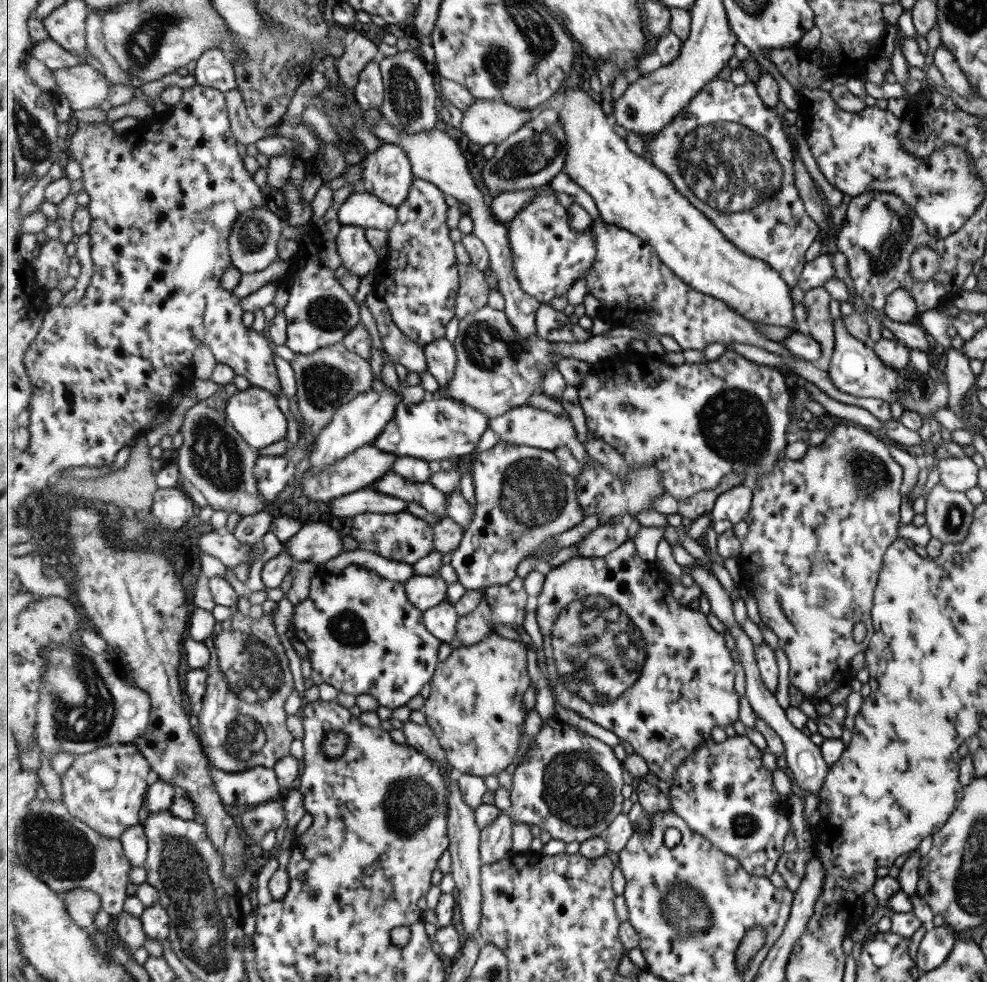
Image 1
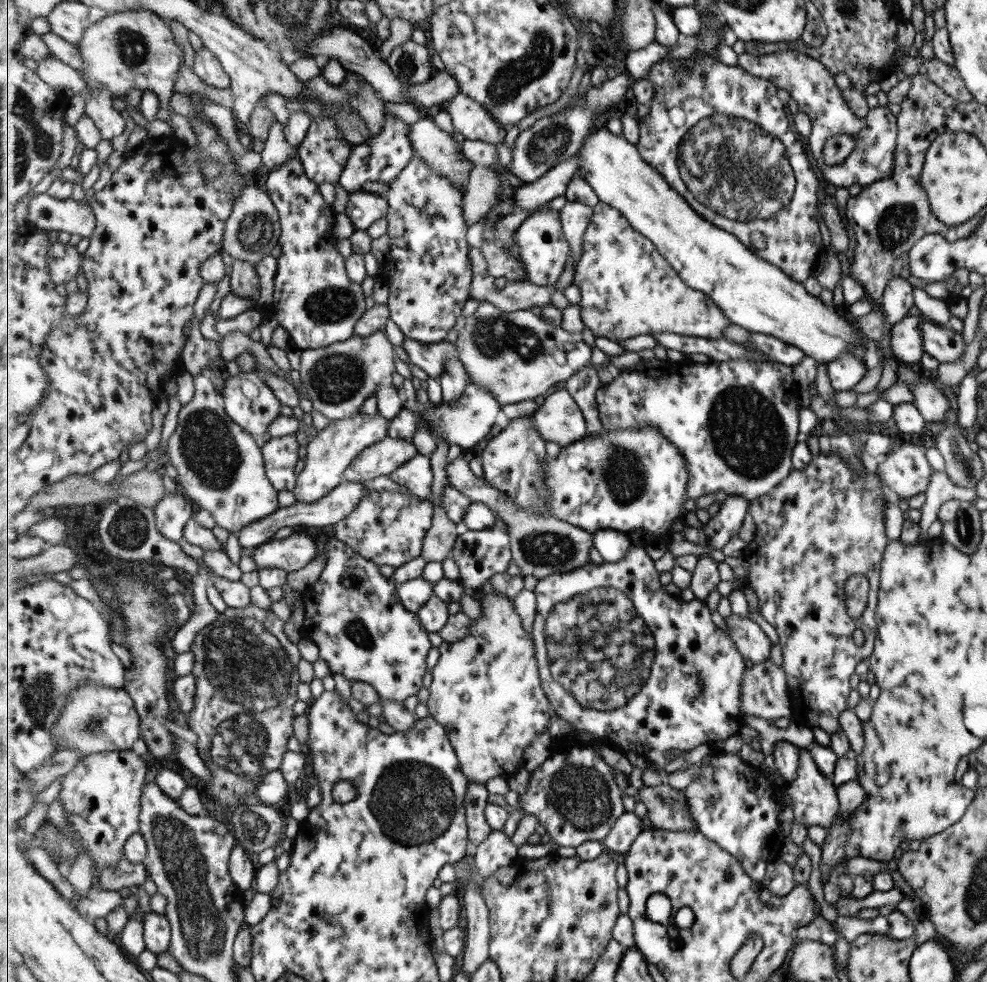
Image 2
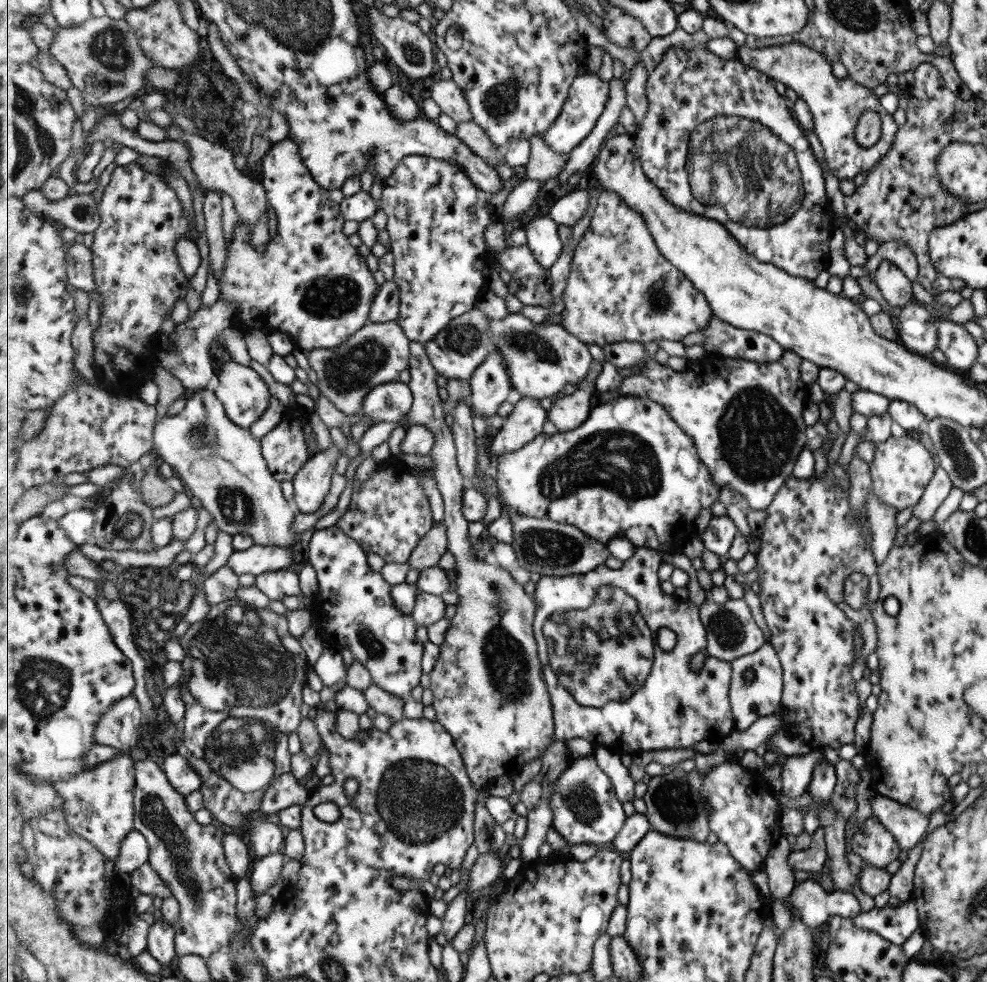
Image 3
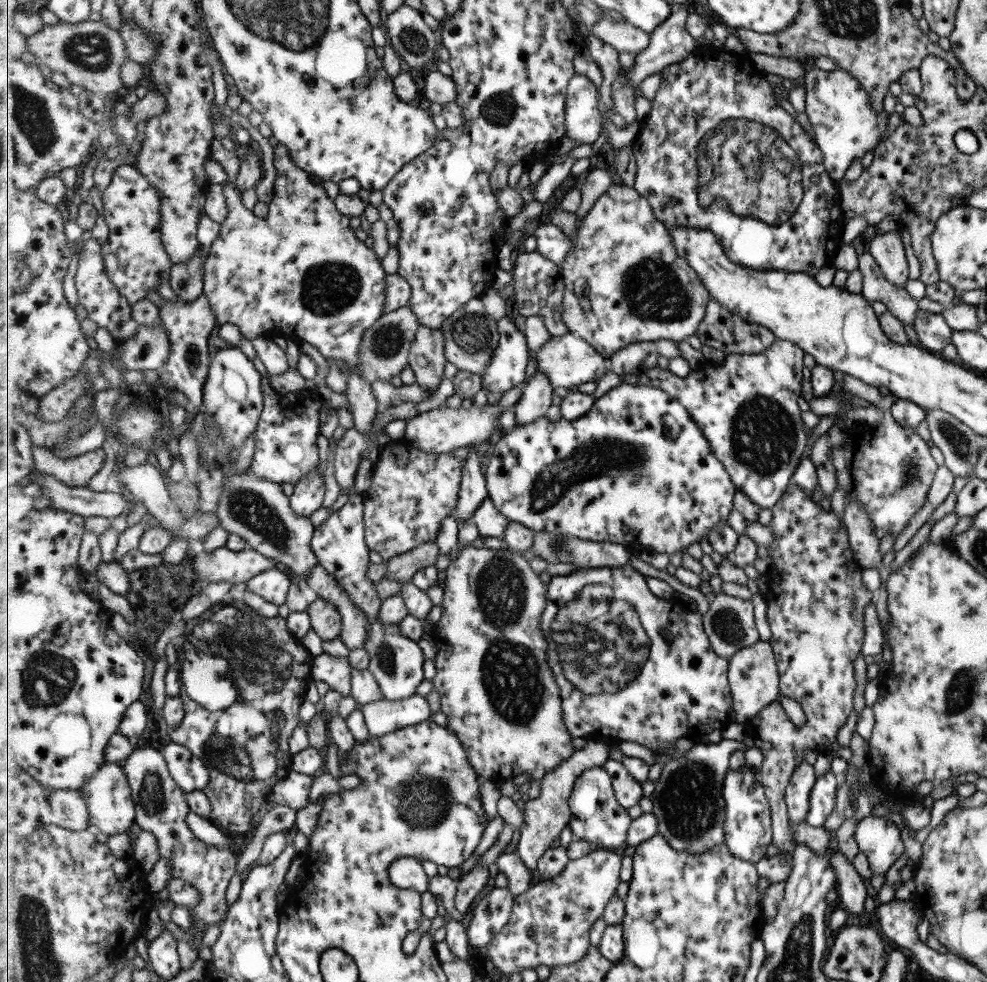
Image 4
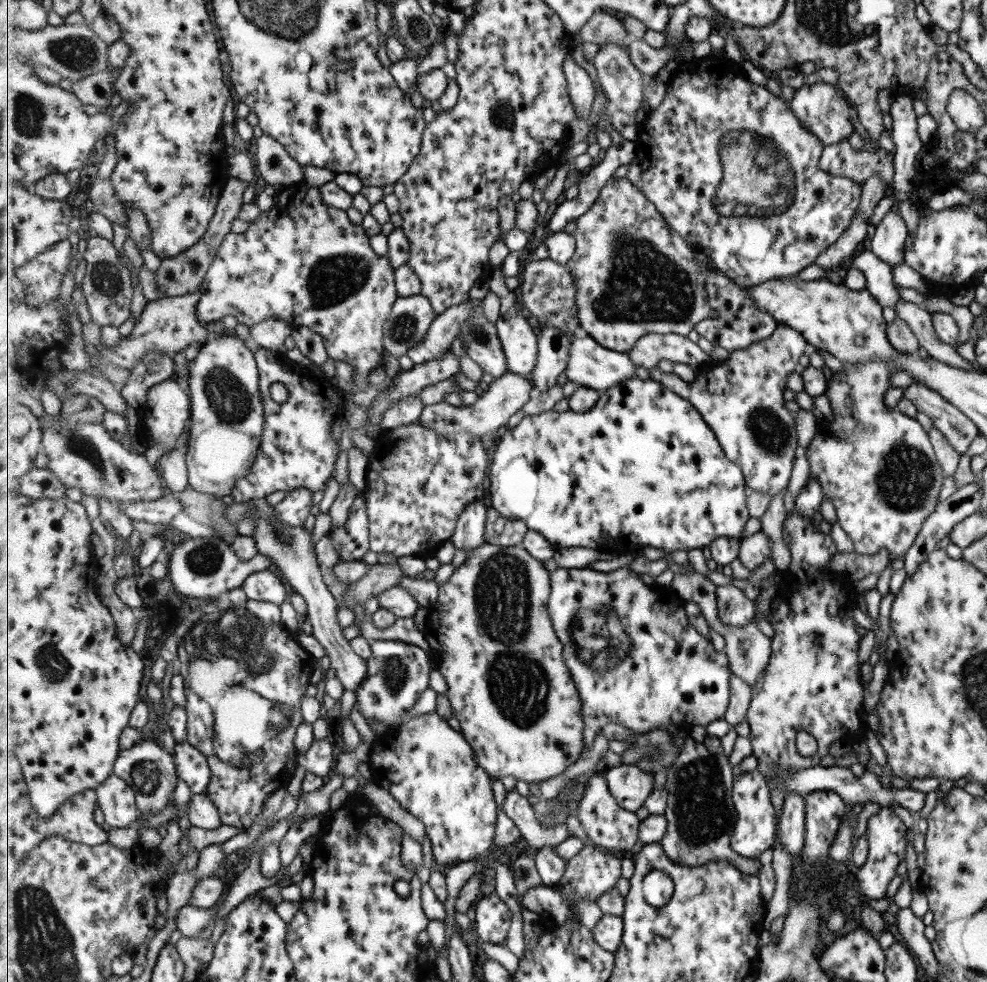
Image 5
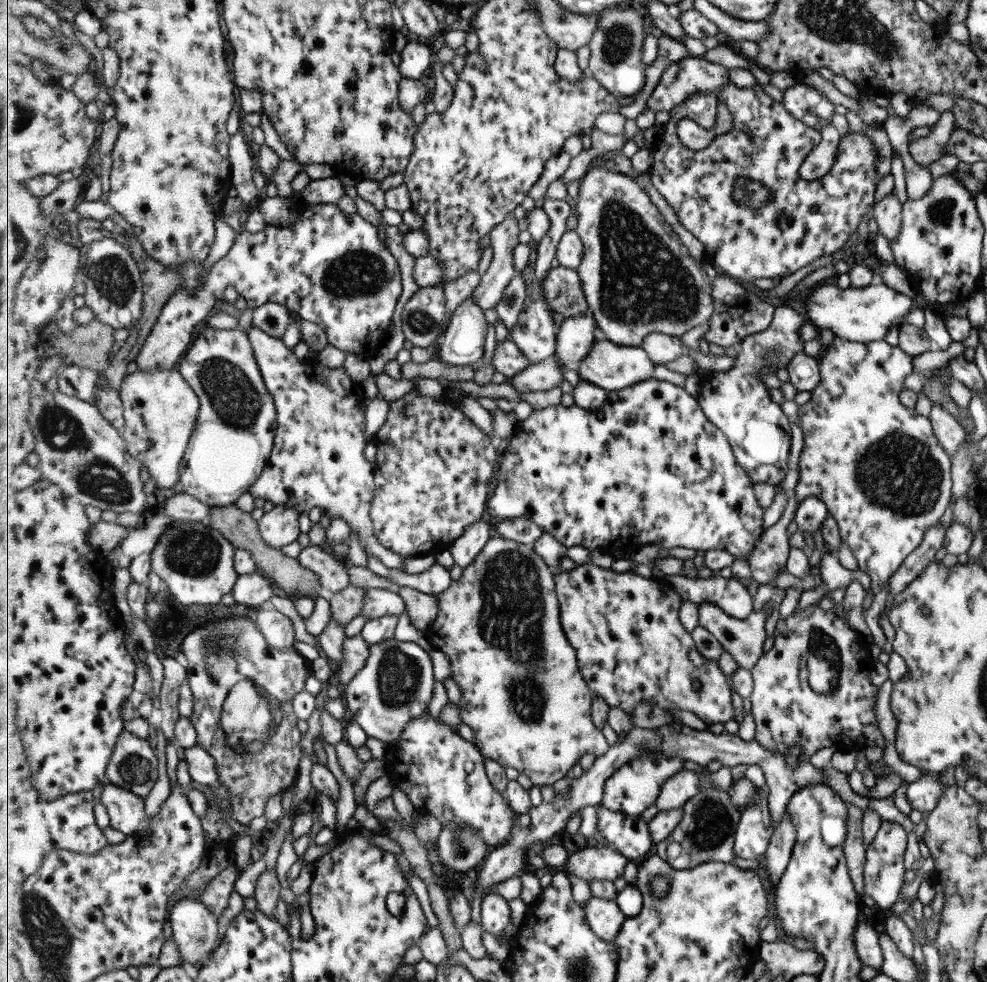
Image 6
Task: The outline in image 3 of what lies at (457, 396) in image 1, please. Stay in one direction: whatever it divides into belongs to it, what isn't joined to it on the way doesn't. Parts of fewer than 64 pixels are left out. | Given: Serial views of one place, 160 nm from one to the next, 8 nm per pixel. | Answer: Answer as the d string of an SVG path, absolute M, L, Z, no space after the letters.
M509 313L502 320L489 319L493 350L504 352L511 382L523 396L543 400L553 394L562 395L567 384L578 385L591 370L593 356L588 343L565 330L561 325L535 324L522 313Z

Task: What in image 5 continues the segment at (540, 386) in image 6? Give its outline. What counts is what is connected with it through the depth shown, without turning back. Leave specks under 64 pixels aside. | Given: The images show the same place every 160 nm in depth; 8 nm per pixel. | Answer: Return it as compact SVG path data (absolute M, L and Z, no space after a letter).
M507 372L503 376L494 379L486 392L472 405L453 405L443 401L433 405L427 405L420 416L420 422L432 427L440 436L458 436L460 432L468 432L471 436L485 436L497 432L501 426L506 426L509 418L522 410L523 406L533 398L535 386L530 376Z

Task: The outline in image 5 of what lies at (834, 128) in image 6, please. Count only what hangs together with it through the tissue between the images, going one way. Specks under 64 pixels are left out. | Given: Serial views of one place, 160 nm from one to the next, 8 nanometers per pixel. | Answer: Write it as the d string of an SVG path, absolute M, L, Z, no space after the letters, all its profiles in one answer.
M844 138L837 144L825 145L819 166L830 175L844 175L861 186L870 176L878 174L887 189L893 183L893 159L893 153L871 154L869 150L853 150Z

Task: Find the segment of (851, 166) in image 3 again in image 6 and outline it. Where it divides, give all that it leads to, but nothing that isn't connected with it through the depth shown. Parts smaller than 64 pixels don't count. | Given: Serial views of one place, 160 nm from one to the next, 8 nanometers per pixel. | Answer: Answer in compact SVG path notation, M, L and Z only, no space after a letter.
M801 81L786 88L780 102L789 114L800 119L805 126L812 127L813 130L821 130L830 124L834 115L834 105L829 103L825 95Z

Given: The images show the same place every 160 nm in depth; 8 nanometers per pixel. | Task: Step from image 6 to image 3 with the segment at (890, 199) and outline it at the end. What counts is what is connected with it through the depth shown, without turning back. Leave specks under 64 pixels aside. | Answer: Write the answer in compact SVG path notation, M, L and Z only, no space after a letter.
M882 260L876 268L872 280L880 290L883 300L898 310L913 301L911 281L891 262Z

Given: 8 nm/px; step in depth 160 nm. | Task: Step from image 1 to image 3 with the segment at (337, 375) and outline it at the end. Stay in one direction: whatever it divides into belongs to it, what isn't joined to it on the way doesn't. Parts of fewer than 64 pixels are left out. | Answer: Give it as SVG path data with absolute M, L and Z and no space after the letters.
M399 320L371 323L353 334L336 349L313 349L306 352L310 368L316 373L319 394L326 396L349 416L362 413L365 399L376 386L399 380L403 370L409 370L411 339L405 335Z

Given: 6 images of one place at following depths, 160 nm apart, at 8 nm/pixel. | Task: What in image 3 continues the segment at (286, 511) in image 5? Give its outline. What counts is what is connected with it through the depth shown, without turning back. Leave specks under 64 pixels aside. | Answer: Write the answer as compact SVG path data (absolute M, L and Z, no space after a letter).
M337 444L316 452L294 478L294 506L298 507L301 513L313 514L323 506L341 456L343 452Z

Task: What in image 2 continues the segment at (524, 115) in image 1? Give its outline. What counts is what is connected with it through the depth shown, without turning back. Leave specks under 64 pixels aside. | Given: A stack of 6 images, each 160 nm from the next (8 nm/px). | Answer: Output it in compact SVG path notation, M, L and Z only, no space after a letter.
M459 93L442 107L449 112L453 126L465 139L482 140L498 144L505 142L508 129L480 102L466 94Z

